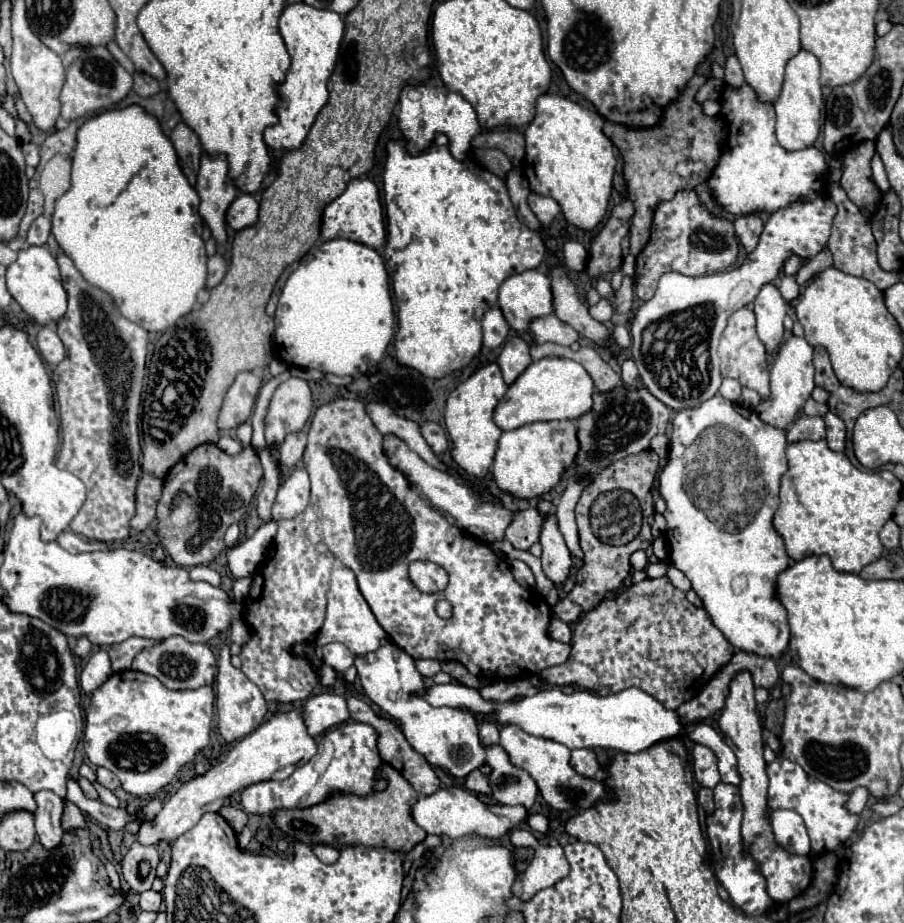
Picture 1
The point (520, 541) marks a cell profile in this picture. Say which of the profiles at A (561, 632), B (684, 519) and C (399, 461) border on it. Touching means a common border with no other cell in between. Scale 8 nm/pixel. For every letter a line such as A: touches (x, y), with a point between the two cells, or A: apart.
A: apart
B: apart
C: touches (507, 525)

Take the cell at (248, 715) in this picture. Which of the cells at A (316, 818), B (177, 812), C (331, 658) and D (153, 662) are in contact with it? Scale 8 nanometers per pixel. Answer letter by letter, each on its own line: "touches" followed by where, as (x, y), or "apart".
A: apart
B: touches (251, 732)
C: apart
D: touches (216, 669)

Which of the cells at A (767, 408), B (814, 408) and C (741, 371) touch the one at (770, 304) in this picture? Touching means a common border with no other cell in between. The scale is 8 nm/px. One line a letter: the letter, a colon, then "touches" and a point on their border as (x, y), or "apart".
A: touches (779, 347)
B: apart
C: touches (757, 333)

